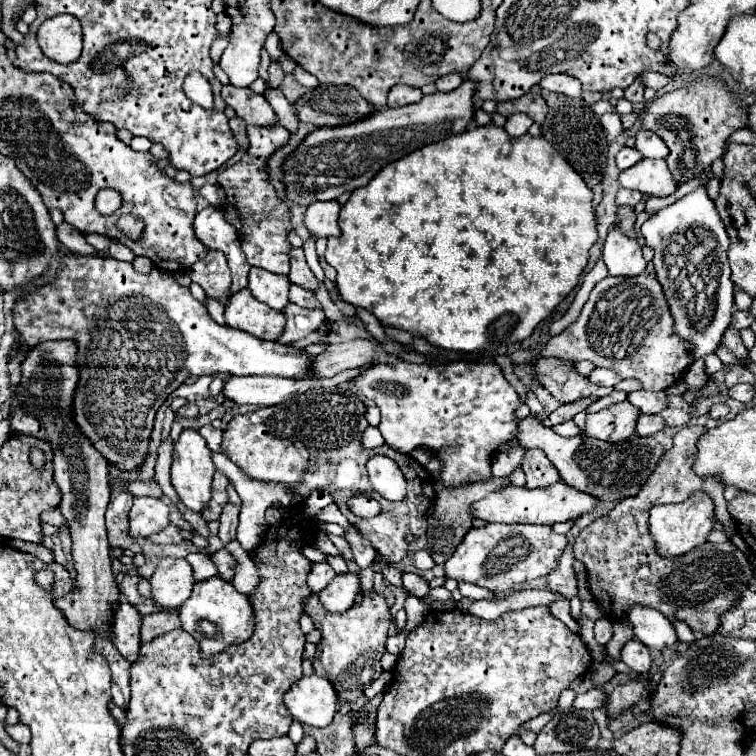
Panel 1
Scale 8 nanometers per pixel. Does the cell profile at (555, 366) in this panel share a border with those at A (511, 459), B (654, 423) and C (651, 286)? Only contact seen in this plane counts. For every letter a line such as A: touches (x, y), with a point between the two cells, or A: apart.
A: apart
B: apart
C: touches (555, 358)

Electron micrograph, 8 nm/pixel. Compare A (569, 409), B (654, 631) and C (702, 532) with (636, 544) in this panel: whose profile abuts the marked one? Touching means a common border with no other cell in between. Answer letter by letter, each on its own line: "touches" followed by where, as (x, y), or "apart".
A: apart
B: touches (651, 608)
C: touches (677, 503)

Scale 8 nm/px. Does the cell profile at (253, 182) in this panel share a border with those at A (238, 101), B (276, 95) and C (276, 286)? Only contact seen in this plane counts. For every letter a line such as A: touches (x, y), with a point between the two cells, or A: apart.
A: touches (262, 125)
B: touches (285, 125)
C: touches (268, 270)

